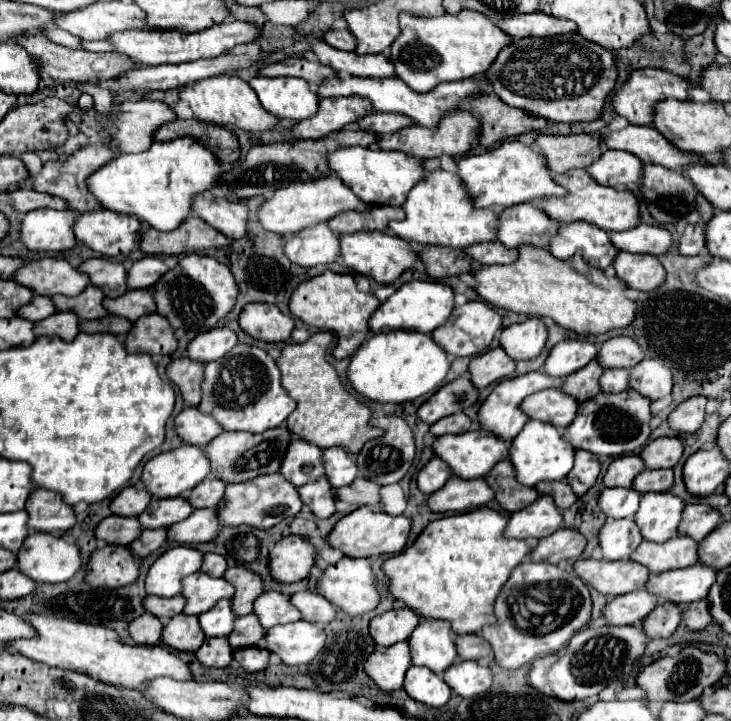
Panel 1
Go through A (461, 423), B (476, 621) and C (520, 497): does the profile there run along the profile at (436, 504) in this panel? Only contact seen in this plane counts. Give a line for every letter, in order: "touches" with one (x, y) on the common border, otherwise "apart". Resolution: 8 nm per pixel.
A: apart
B: touches (467, 510)
C: touches (490, 486)

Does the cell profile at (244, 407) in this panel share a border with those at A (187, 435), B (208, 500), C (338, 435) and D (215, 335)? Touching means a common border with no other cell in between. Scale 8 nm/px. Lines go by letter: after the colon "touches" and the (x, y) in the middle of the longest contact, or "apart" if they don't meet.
A: touches (210, 418)
B: apart
C: touches (285, 391)
D: touches (224, 355)

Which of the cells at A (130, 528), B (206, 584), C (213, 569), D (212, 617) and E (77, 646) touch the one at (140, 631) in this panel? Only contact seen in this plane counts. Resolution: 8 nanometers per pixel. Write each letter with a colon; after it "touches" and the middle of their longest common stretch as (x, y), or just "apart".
A: apart
B: apart
C: apart
D: apart
E: touches (145, 644)

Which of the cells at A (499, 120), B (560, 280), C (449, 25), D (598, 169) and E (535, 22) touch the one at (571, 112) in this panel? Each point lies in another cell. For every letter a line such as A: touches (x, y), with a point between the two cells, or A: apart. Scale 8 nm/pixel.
A: touches (519, 107)
B: apart
C: touches (497, 55)
D: apart
E: touches (545, 36)

